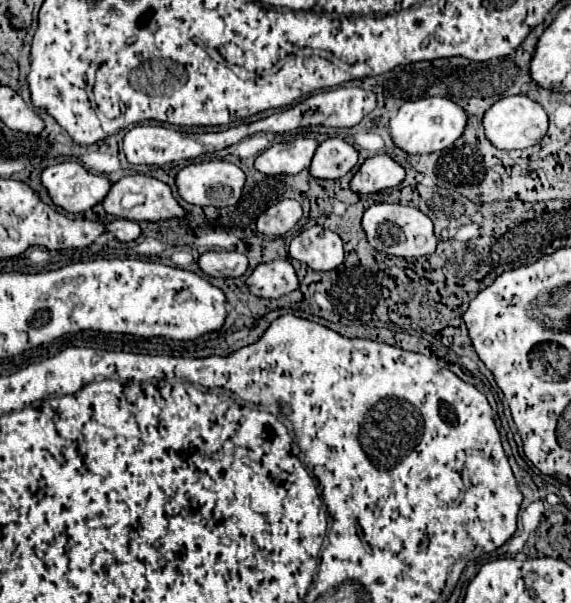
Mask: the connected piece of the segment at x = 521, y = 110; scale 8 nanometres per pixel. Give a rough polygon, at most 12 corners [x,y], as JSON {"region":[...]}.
{"region":[[526,95],[486,109],[486,139],[526,149],[548,131],[546,111]]}

